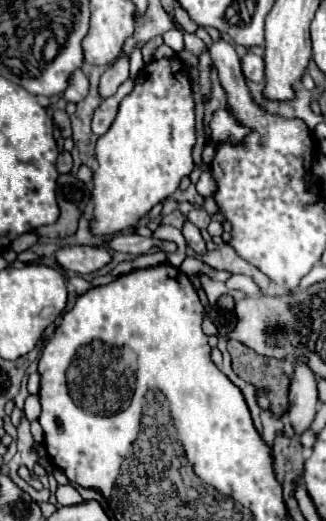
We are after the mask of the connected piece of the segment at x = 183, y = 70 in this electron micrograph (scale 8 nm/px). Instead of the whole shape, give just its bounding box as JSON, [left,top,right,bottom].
[93,56,197,236]

